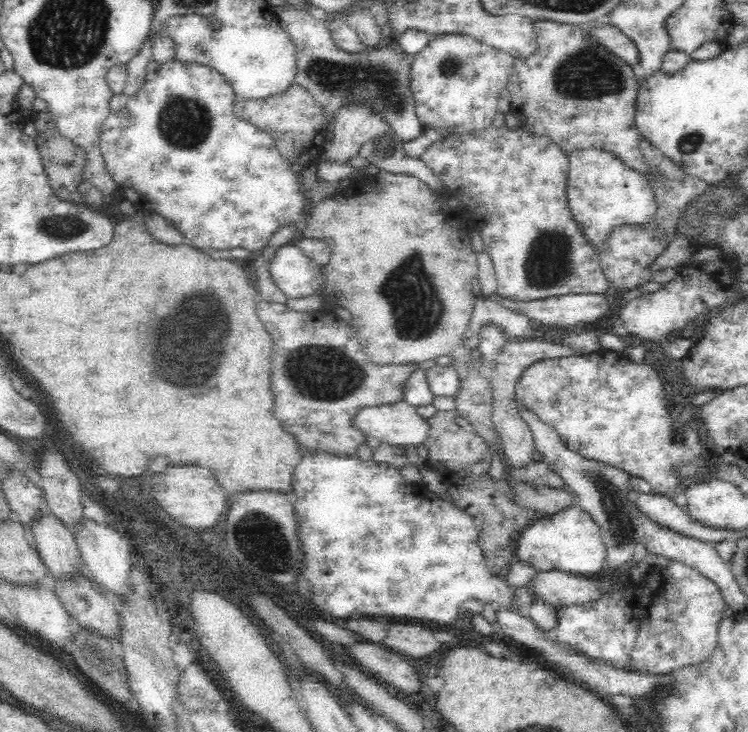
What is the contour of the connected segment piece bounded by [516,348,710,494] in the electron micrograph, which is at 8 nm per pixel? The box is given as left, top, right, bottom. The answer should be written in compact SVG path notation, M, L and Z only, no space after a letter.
M600 350L590 356L568 354L552 360L540 360L528 366L522 372L522 378L516 386L518 404L530 412L534 418L550 426L562 440L562 444L586 460L598 460L604 464L618 466L626 470L630 476L644 478L652 486L652 494L674 494L678 482L672 478L672 464L688 460L692 456L708 458L710 452L700 444L700 438L694 430L686 430L688 442L680 446L670 446L668 430L670 430L670 414L666 408L666 386L656 370L656 364L646 360L634 360L632 356L618 350Z

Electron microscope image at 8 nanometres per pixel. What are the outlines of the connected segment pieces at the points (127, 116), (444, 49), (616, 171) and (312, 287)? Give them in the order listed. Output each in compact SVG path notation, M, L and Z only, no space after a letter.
M148 56L144 72L146 72L144 86L136 94L128 96L126 104L118 112L108 116L102 124L102 130L100 130L100 150L102 150L102 156L106 160L106 168L110 170L114 182L116 182L116 188L120 192L128 192L128 200L134 206L138 206L140 210L156 210L158 214L168 218L180 230L184 240L192 248L198 248L202 252L210 252L210 250L218 252L218 250L232 250L232 248L244 248L244 250L260 252L266 248L264 244L276 232L276 228L280 224L284 224L288 220L298 222L300 210L302 210L302 190L298 186L298 180L296 180L292 166L288 164L288 160L284 160L280 156L278 146L270 138L270 134L266 134L262 128L258 128L248 118L242 118L236 114L236 100L240 100L240 96L222 72L218 72L216 68L212 68L208 64L200 64L200 62L182 62L176 58L168 58L164 62L158 62L152 56Z
M446 34L434 36L434 40L416 54L412 66L414 94L416 94L416 114L424 130L430 128L458 128L456 134L470 130L484 130L496 118L496 98L498 90L506 86L512 74L514 56L482 44L472 36Z
M580 148L570 154L568 198L572 212L584 224L586 236L596 244L604 240L610 226L622 222L646 222L656 208L654 194L644 180L644 174L602 148Z
M298 242L286 244L276 252L268 264L268 274L290 298L314 296L324 288L322 268L304 256Z

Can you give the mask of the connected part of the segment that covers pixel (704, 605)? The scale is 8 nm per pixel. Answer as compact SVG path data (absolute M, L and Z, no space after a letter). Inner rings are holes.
M670 558L666 566L650 566L636 590L636 620L640 628L628 670L674 674L682 668L692 668L714 654L720 644L722 614L728 610L728 602L716 580L684 560Z

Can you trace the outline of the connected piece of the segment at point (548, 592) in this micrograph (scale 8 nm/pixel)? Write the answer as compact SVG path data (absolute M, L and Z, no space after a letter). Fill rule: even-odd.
M554 568L534 572L526 584L510 586L510 590L512 600L506 610L514 612L528 612L538 600L560 610L566 606L582 606L600 596L600 586L594 580Z

